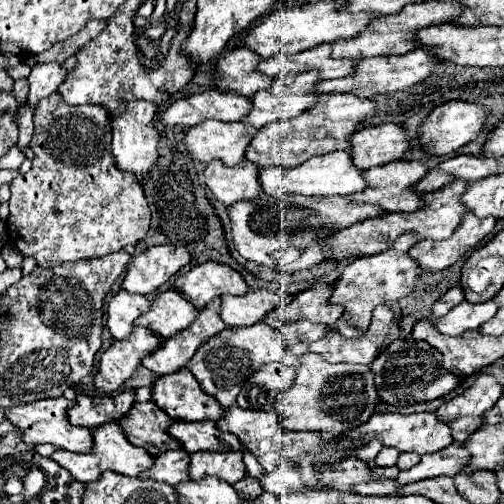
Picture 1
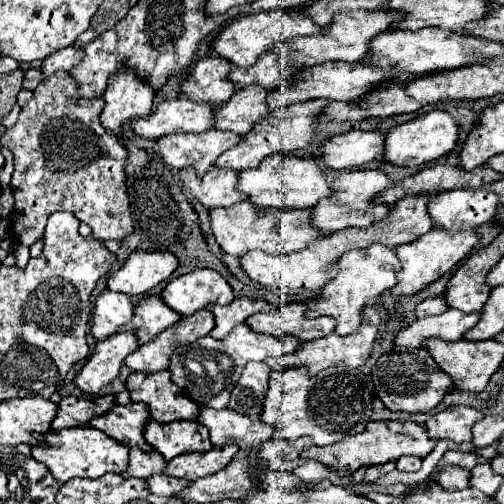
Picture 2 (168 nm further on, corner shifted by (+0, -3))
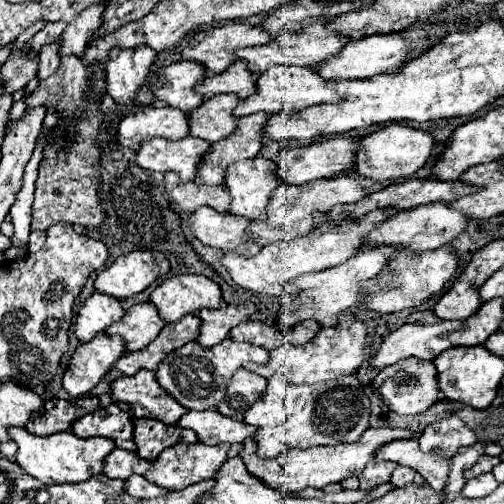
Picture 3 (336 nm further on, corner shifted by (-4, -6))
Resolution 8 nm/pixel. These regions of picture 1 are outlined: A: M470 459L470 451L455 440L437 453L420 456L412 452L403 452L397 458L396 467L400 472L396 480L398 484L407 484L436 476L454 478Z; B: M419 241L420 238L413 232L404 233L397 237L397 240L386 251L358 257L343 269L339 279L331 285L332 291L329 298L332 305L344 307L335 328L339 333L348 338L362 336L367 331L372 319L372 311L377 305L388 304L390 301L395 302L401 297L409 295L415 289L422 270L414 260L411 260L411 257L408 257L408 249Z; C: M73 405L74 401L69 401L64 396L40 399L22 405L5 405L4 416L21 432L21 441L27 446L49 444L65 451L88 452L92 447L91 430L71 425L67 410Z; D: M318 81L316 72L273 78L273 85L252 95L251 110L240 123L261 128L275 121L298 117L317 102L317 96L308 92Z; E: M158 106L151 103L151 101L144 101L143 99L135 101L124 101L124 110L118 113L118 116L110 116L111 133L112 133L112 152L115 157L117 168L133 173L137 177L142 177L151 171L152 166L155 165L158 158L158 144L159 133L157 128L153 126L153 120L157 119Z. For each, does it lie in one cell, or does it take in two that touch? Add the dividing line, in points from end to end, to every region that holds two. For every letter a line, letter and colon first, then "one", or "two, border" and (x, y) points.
A: two, border (421, 456), (416, 464), (400, 471)
B: one
C: one
D: one
E: one

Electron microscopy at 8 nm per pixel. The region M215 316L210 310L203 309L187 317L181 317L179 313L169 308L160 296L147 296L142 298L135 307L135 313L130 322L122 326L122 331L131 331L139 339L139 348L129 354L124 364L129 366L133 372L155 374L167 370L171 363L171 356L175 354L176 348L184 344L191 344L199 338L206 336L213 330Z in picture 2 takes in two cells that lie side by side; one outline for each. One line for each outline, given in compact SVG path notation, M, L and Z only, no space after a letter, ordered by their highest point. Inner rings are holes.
M147 296L136 305L133 317L121 330L136 334L140 345L148 344L163 329L170 328L180 318L179 313L169 308L160 296Z
M207 309L182 317L170 328L163 329L148 344L139 345L135 352L127 356L124 364L133 372L146 374L167 370L176 348L206 336L213 330L214 325L215 316Z

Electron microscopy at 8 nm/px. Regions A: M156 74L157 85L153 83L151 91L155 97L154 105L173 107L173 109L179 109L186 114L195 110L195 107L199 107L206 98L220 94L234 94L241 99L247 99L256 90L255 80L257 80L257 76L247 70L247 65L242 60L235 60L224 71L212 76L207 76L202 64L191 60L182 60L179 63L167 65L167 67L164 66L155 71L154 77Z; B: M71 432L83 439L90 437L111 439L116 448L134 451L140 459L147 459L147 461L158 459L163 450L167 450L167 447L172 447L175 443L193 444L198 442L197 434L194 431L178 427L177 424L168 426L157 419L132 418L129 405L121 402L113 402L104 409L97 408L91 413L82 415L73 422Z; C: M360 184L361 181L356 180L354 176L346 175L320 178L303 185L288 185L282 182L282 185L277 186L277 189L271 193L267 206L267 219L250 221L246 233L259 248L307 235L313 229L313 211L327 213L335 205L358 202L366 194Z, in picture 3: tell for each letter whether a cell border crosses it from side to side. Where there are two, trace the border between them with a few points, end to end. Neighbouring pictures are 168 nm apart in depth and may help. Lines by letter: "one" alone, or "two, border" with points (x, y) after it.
A: two, border (207, 76), (195, 87), (200, 94), (206, 97)
B: two, border (134, 418), (131, 427), (135, 451)
C: one

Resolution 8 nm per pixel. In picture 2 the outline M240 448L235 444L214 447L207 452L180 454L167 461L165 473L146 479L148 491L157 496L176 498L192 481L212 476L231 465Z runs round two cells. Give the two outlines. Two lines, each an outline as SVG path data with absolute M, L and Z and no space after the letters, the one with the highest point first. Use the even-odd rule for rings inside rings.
M235 444L214 447L207 452L180 454L167 461L165 474L195 481L198 478L212 476L231 465L240 448Z
M165 473L157 474L146 479L148 491L157 496L176 498L182 490L191 486L192 480L185 480L169 476Z

